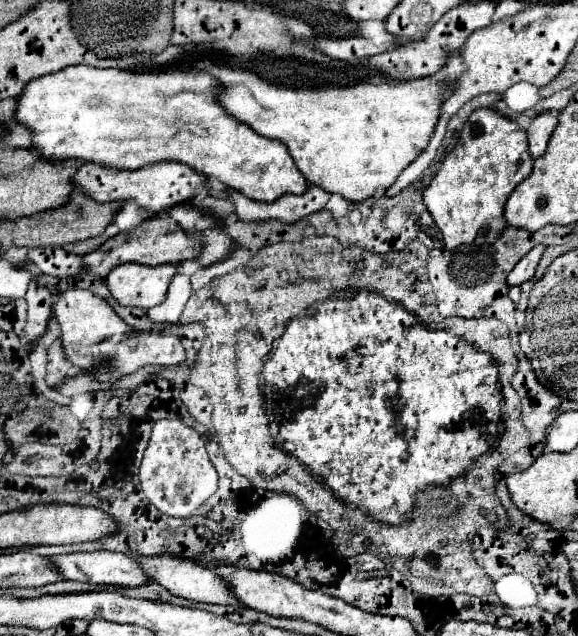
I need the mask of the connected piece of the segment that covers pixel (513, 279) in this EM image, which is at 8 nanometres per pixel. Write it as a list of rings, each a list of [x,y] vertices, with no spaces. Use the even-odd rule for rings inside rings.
[[[536,245],[532,251],[528,251],[528,255],[522,257],[518,261],[518,265],[510,271],[510,275],[506,277],[506,283],[512,287],[512,285],[522,285],[522,283],[530,281],[534,277],[534,271],[538,267],[542,253],[544,253],[544,245]]]

